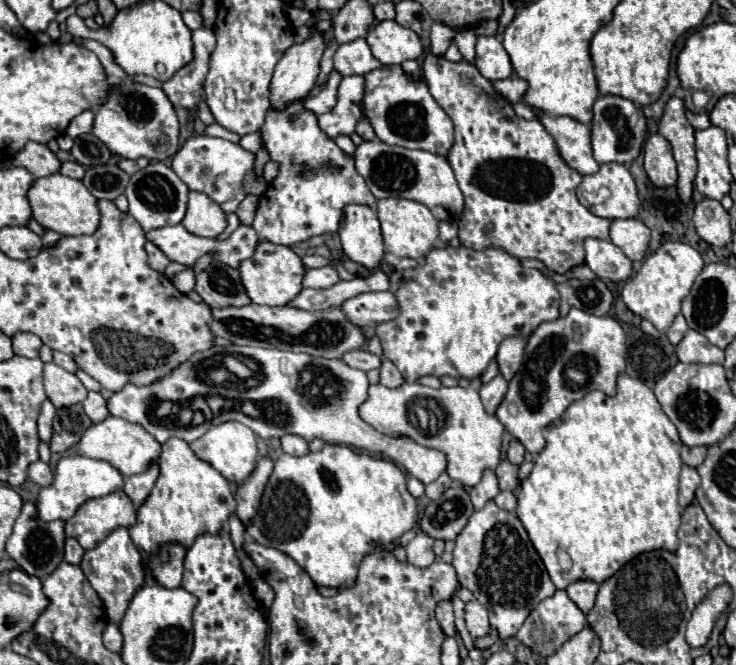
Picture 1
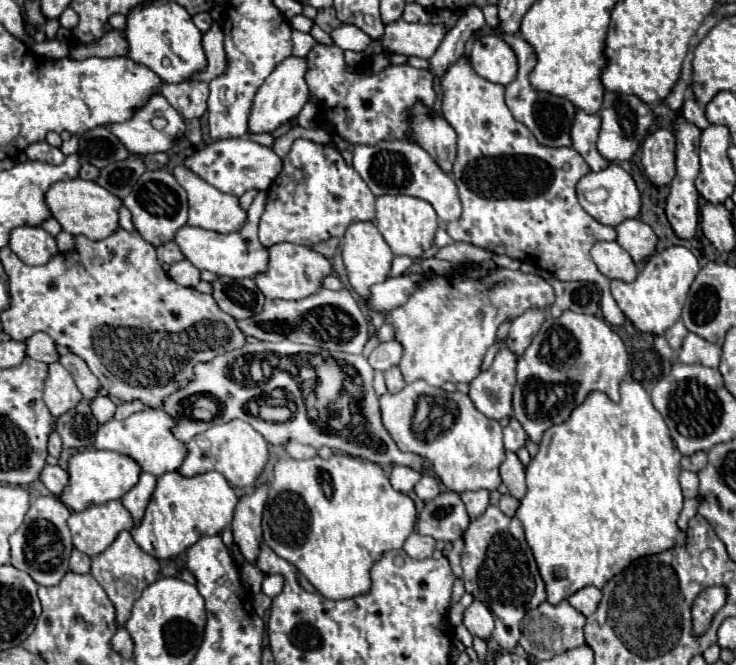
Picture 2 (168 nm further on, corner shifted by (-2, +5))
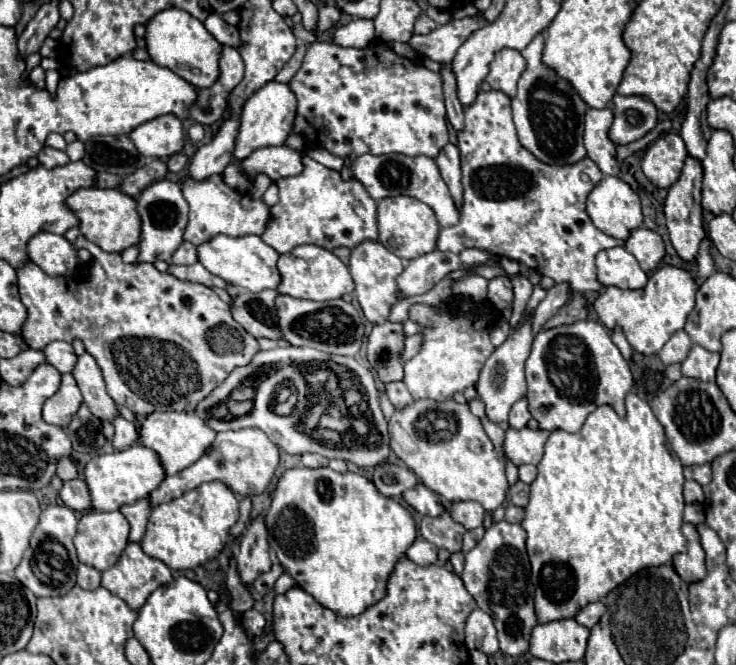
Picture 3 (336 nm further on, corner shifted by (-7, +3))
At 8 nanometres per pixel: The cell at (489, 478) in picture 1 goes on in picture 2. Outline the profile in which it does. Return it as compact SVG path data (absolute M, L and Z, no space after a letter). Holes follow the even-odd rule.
M476 490L476 492L464 492L462 496L462 502L470 514L470 520L478 518L478 514L484 514L486 506L488 506L488 498L490 498L490 492L488 490Z

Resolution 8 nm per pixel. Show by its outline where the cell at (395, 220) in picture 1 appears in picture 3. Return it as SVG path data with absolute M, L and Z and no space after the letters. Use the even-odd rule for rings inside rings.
M411 196L383 198L377 202L377 218L379 218L379 242L395 256L411 260L435 250L439 222L435 212L425 202Z

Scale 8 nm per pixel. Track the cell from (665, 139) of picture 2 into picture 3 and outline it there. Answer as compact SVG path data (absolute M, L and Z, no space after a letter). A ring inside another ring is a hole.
M667 132L647 148L645 158L641 162L643 174L655 186L669 188L679 178L685 158L687 158L687 148L683 138L675 132Z

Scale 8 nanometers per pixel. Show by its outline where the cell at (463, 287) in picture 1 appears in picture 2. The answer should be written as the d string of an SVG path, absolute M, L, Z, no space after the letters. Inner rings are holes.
M494 268L490 270L488 276L480 280L470 280L470 278L436 278L436 280L426 280L424 286L420 286L404 306L392 310L386 318L388 324L396 326L396 340L404 346L404 356L400 360L400 370L404 380L410 384L414 380L426 380L430 386L442 386L444 382L466 382L470 384L482 370L482 360L486 350L494 344L496 340L496 330L498 326L508 320L516 318L522 312L526 312L530 306L538 308L550 308L554 302L554 290L552 286L536 276L536 274L522 274L522 272L512 272L506 268Z

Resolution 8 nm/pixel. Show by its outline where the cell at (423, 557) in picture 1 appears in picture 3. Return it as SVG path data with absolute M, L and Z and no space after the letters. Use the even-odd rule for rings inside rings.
M419 538L415 540L409 550L407 550L407 558L413 560L415 564L421 564L421 566L429 566L429 564L435 564L437 562L437 546Z

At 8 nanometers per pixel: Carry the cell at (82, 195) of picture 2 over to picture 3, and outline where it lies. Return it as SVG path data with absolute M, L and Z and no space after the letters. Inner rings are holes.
M79 188L67 196L65 204L79 218L81 234L103 248L105 252L123 252L139 242L139 214L135 212L135 198L115 188Z

